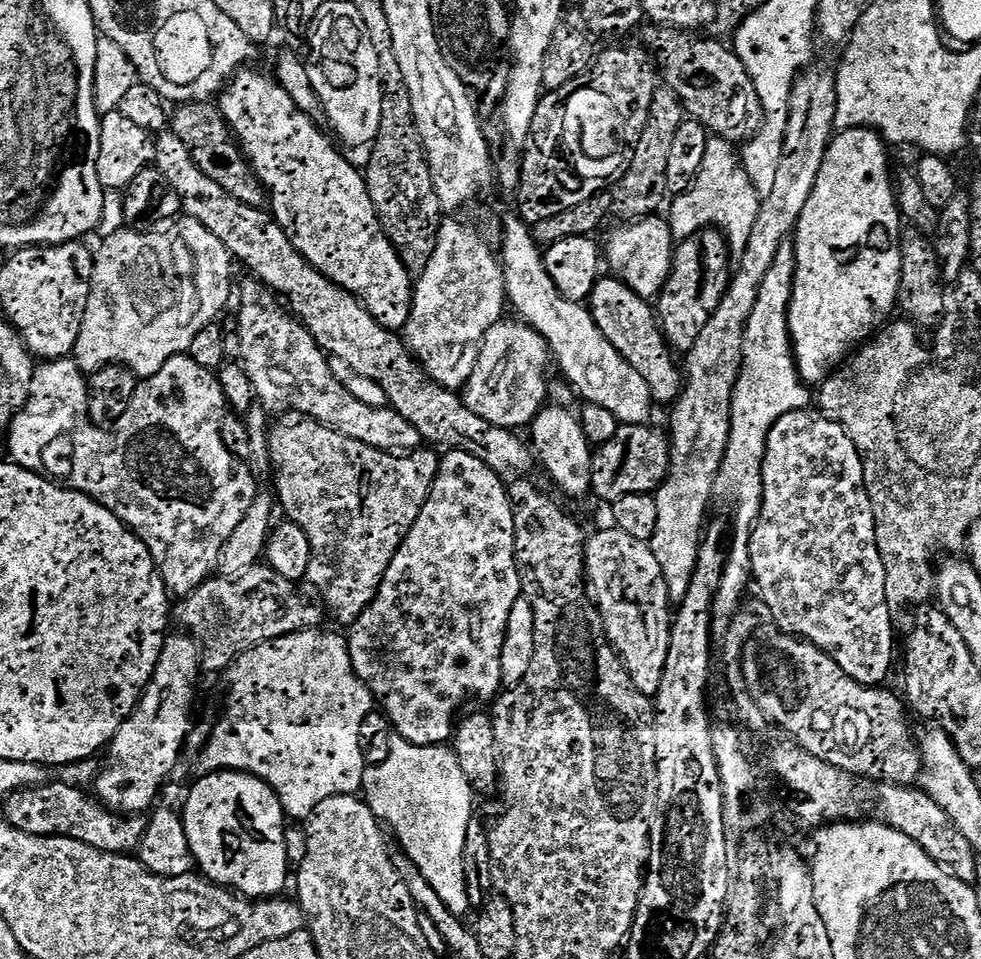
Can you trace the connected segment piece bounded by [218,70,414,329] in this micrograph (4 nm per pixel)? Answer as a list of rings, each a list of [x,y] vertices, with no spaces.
[[[248,71],[232,77],[219,97],[218,107],[238,141],[244,159],[270,197],[270,213],[310,266],[337,287],[357,297],[378,323],[391,329],[392,320],[400,320],[402,313],[408,313],[412,307],[414,280],[397,256],[396,248],[384,235],[361,169],[356,169],[350,161],[343,160],[336,153],[337,145],[330,144],[316,132],[315,126],[310,124],[311,117],[296,110],[290,96],[275,79],[267,80],[256,72]]]

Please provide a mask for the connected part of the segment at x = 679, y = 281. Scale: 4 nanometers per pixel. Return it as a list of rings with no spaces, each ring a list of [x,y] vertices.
[[[704,230],[685,237],[673,251],[672,270],[656,300],[657,321],[664,339],[673,351],[676,349],[680,354],[687,354],[693,348],[716,305],[714,298],[704,298],[706,290],[701,286],[706,257]]]

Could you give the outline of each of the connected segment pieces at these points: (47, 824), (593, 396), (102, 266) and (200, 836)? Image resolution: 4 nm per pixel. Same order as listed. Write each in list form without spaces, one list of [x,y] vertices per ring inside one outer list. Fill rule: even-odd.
[[[49,782],[34,788],[13,792],[3,801],[3,819],[20,833],[34,837],[68,836],[72,840],[106,853],[127,855],[137,851],[140,837],[144,834],[145,819],[140,816],[121,816],[115,814],[99,801],[86,799],[79,787]]]
[[[559,294],[558,308],[546,320],[543,339],[555,363],[557,360],[559,368],[585,403],[609,410],[620,424],[648,424],[651,421],[654,401],[645,379],[610,347],[607,339],[594,336],[591,311],[587,307]]]
[[[182,218],[178,224],[162,228],[162,236],[158,238],[154,238],[150,230],[126,229],[130,230],[118,230],[108,235],[96,252],[92,289],[88,292],[88,305],[82,308],[80,333],[74,349],[76,366],[84,374],[94,373],[99,368],[123,366],[133,376],[147,378],[158,372],[168,359],[189,351],[195,334],[174,332],[170,330],[170,322],[176,324],[180,320],[182,324],[192,320],[190,314],[194,310],[178,310],[174,292],[178,280],[190,274],[194,254],[204,254],[206,246],[198,244],[208,244],[210,270],[220,272],[224,292],[234,292],[233,254],[228,251],[225,240],[215,237],[202,222]],[[170,304],[174,304],[174,310],[170,310]]]
[[[210,772],[201,775],[201,780],[193,786],[188,792],[188,801],[182,807],[182,819],[184,821],[184,829],[186,830],[186,838],[190,842],[190,850],[192,851],[192,859],[195,867],[213,884],[219,885],[221,888],[229,889],[245,898],[253,900],[262,900],[265,898],[276,898],[281,895],[280,892],[284,887],[290,884],[290,868],[288,872],[288,840],[284,837],[284,823],[286,817],[284,815],[284,807],[276,792],[264,780],[258,779],[256,776],[249,775],[248,772]]]

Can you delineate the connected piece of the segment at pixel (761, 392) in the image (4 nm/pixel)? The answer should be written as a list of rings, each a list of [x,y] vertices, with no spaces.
[[[755,312],[756,316],[750,314],[748,319],[748,328],[744,332],[744,361],[740,367],[740,377],[736,383],[736,389],[732,395],[732,425],[730,426],[730,438],[728,439],[728,445],[726,446],[726,454],[724,455],[724,461],[720,467],[720,475],[716,478],[716,487],[719,495],[724,495],[726,499],[733,500],[736,503],[736,525],[730,528],[730,547],[727,549],[727,565],[724,569],[724,577],[721,580],[721,584],[717,590],[716,597],[712,604],[712,631],[717,637],[723,638],[726,635],[727,630],[730,628],[730,624],[735,619],[735,616],[739,614],[742,609],[742,605],[745,603],[746,596],[744,591],[747,590],[748,584],[750,588],[750,581],[752,580],[752,563],[750,562],[750,538],[752,537],[752,528],[758,522],[760,517],[760,511],[762,510],[762,498],[764,497],[764,483],[762,482],[762,466],[764,465],[764,452],[766,450],[766,442],[768,441],[768,435],[770,430],[774,426],[774,422],[778,422],[778,418],[782,418],[782,414],[790,414],[796,412],[799,408],[808,408],[810,402],[808,402],[808,392],[810,392],[809,385],[805,384],[800,378],[800,372],[796,368],[796,357],[792,351],[792,338],[788,335],[788,312]]]

